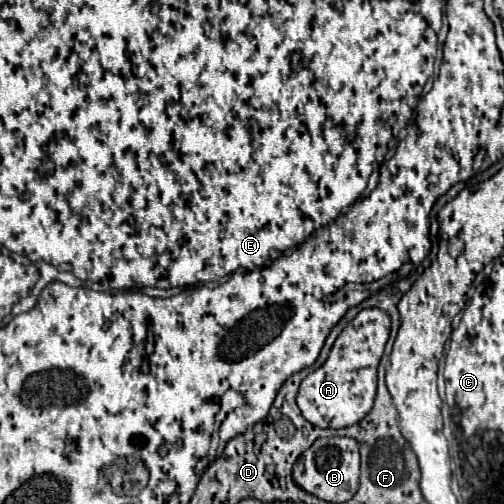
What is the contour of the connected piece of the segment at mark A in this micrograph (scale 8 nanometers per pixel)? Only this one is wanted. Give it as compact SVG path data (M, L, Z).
M363 309L333 343L329 359L301 381L297 405L303 417L317 427L351 427L373 407L377 391L377 365L389 339L391 319L381 309Z

